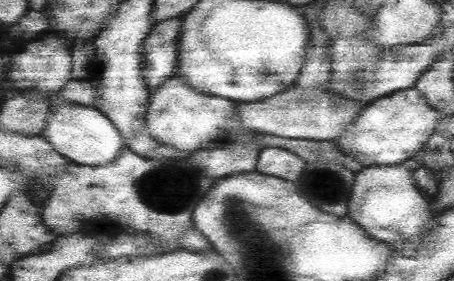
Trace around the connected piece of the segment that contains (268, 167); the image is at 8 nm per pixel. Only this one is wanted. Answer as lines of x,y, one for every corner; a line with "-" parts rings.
278,147
263,148
259,153
257,167
260,173
284,177
284,180
295,183
302,175
306,162
291,151

